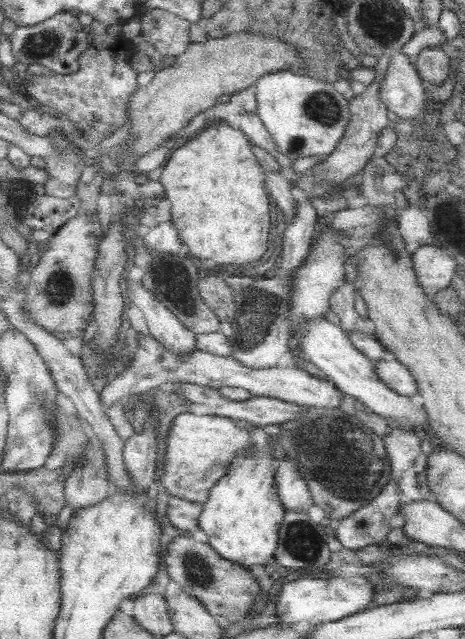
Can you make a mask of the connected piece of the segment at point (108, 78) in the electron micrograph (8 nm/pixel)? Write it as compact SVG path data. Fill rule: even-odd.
M121 34L95 36L91 48L81 58L81 70L71 76L51 74L51 76L27 76L29 96L35 106L53 108L75 124L85 142L99 144L101 140L113 136L113 132L127 122L129 100L139 90L137 70L131 68L137 48L131 40L125 40Z

